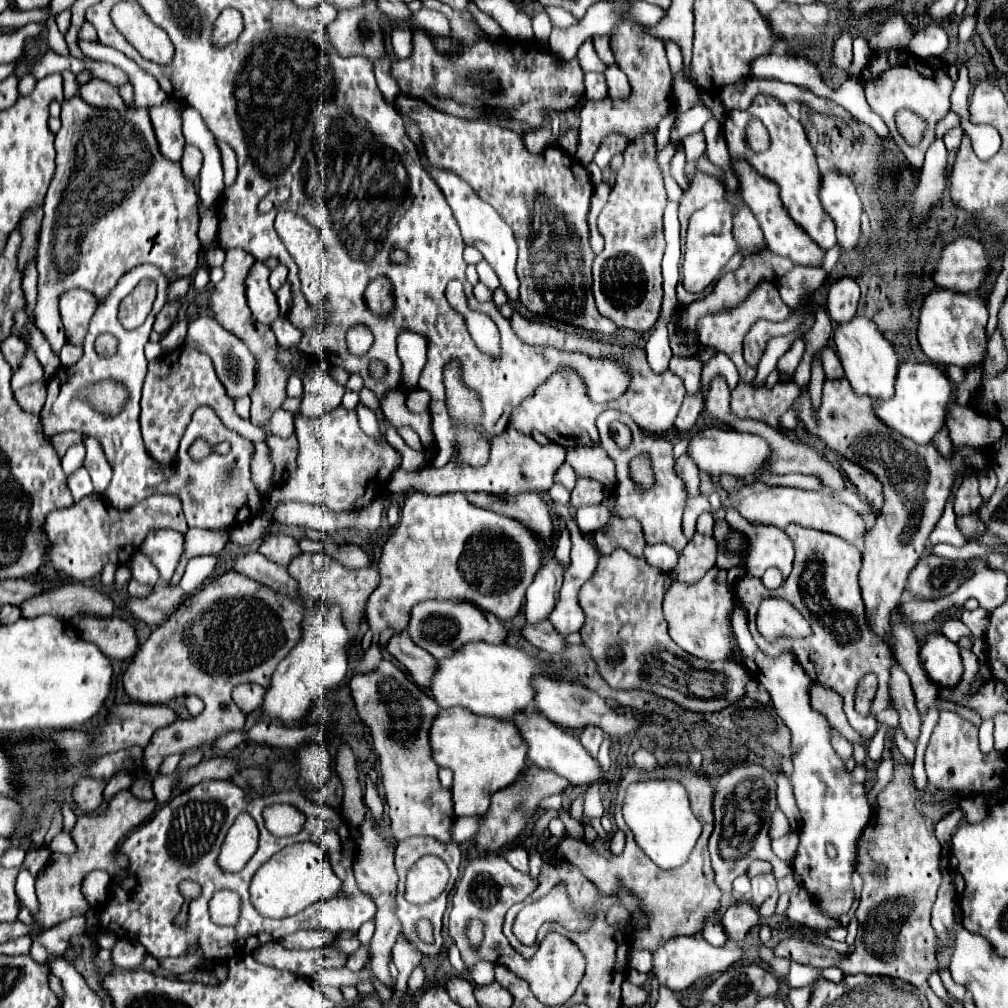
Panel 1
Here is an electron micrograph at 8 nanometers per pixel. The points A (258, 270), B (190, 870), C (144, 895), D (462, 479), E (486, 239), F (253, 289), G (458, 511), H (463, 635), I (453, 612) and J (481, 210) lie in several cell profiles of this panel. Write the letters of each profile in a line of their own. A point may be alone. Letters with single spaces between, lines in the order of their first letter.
A F
B C
D
E J
G
H I

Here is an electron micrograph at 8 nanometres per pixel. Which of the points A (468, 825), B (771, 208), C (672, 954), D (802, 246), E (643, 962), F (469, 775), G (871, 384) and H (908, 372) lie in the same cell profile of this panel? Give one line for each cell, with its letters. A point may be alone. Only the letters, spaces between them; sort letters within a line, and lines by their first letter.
A
B D
C
E
F
G
H

